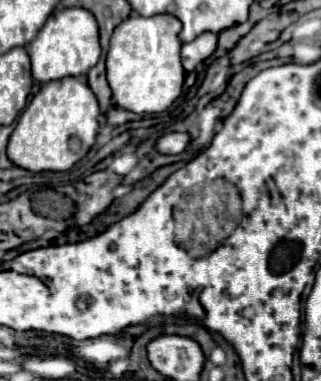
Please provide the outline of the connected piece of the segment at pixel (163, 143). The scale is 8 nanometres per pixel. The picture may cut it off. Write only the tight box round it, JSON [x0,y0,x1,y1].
[154,133,190,155]

